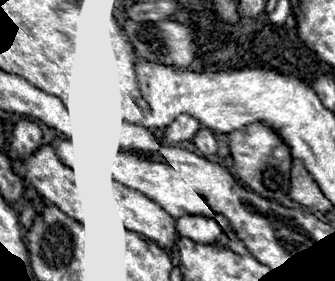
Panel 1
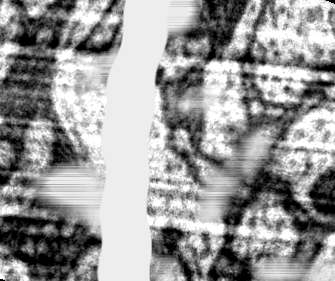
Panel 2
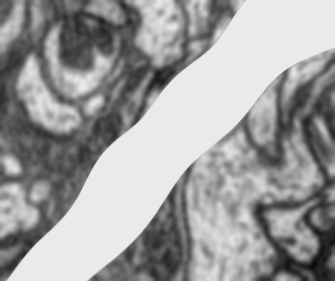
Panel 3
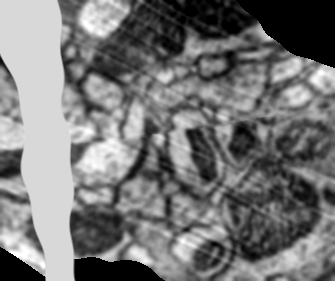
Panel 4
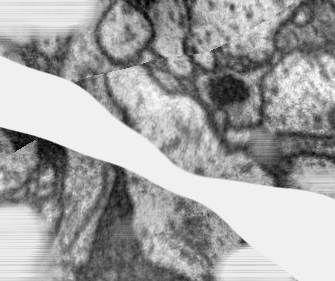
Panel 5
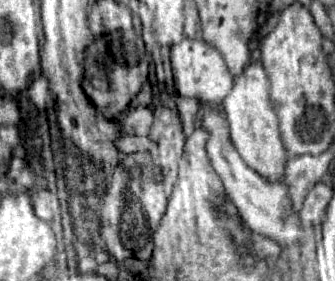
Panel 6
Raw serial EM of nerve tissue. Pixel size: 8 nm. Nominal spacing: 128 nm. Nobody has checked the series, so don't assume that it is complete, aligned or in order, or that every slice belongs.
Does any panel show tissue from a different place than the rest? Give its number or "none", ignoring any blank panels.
4

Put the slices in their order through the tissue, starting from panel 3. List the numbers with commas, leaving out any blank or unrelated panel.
3, 6, 1, 2, 5

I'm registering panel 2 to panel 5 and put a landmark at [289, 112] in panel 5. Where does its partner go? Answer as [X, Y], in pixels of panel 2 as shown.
[280, 173]

